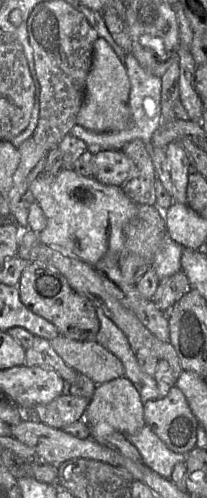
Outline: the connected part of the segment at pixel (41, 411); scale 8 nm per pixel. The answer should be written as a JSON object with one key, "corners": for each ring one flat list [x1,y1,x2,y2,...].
{"corners":[[70,383,64,384,63,393,49,402,33,408,36,419,50,427,62,429,75,421,82,420,90,399,70,394]]}

